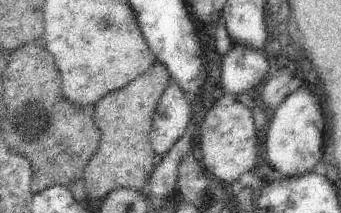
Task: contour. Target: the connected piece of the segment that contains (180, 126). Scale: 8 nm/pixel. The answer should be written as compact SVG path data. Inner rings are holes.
M172 81L170 85L166 87L164 95L162 95L158 102L151 125L150 145L156 154L160 153L160 155L165 156L170 149L172 149L172 145L182 137L182 134L187 129L190 129L189 124L192 123L192 111L191 104L186 100L186 93L180 89L178 83Z

